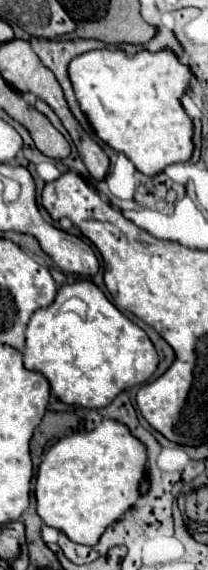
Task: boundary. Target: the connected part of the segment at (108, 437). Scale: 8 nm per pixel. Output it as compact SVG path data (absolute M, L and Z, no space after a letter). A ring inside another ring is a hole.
M113 419L89 433L59 439L37 471L37 513L45 525L63 531L73 543L95 545L103 531L127 513L139 499L139 483L147 469L147 449Z

